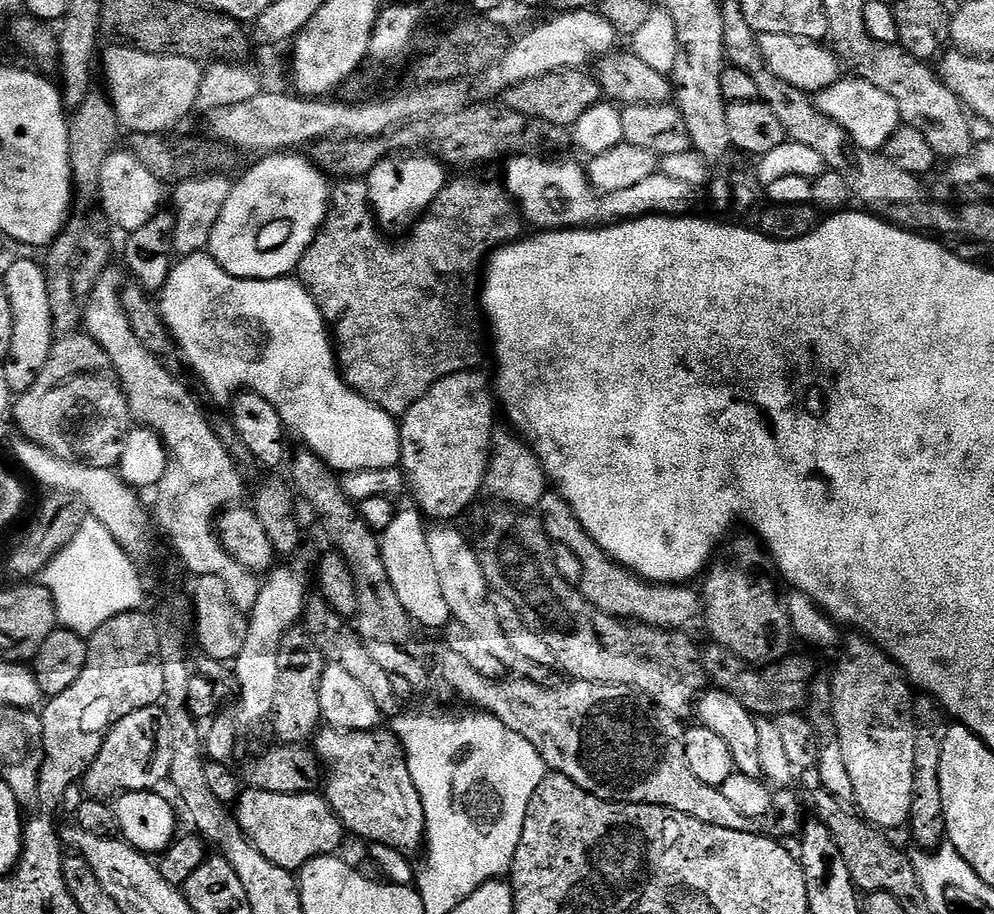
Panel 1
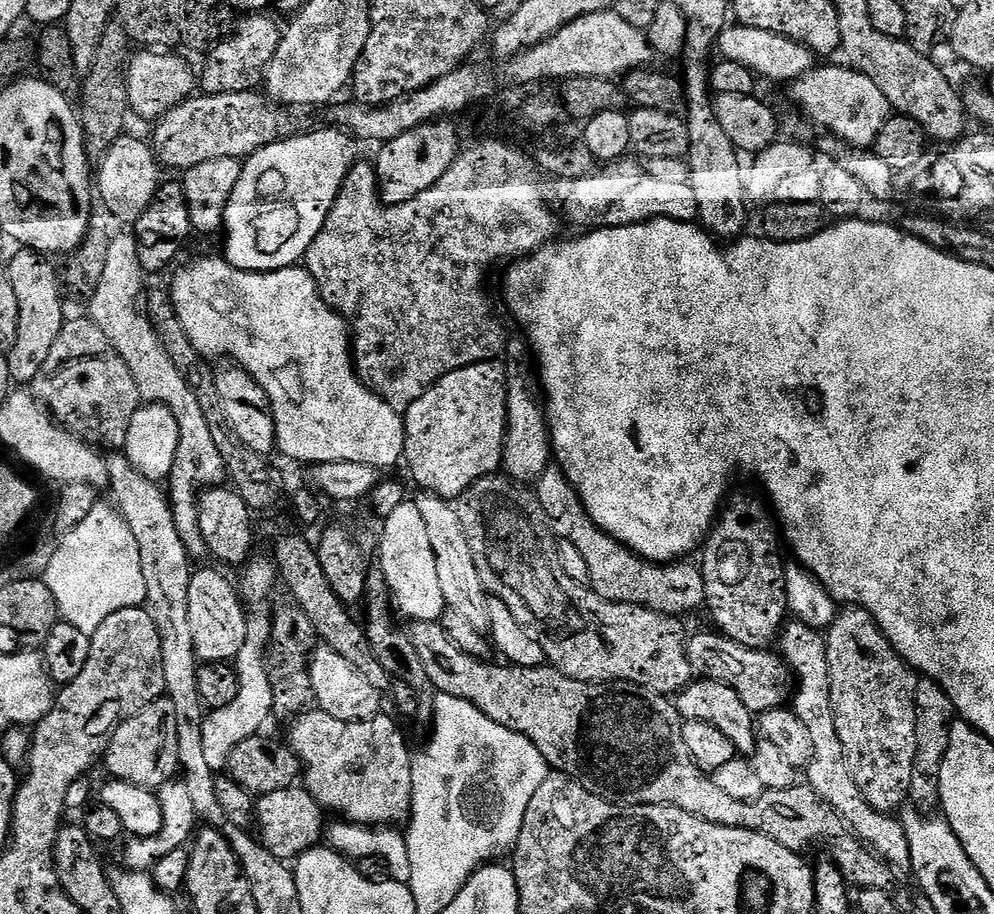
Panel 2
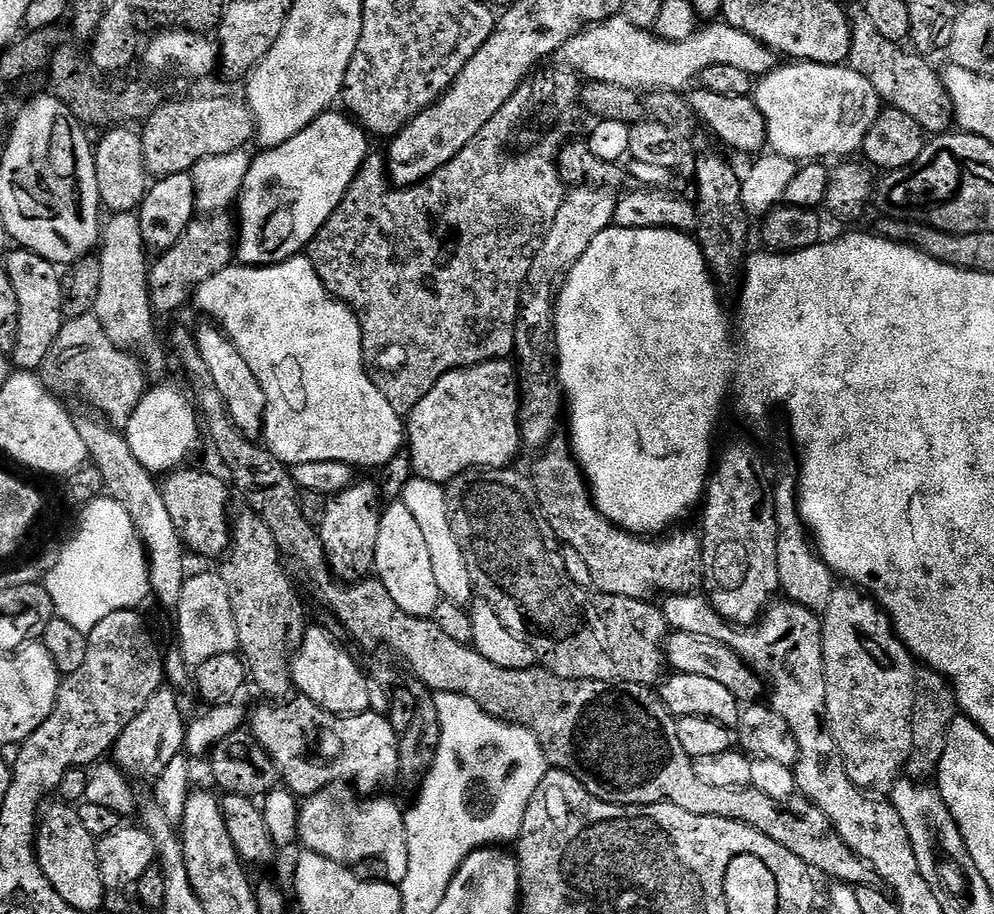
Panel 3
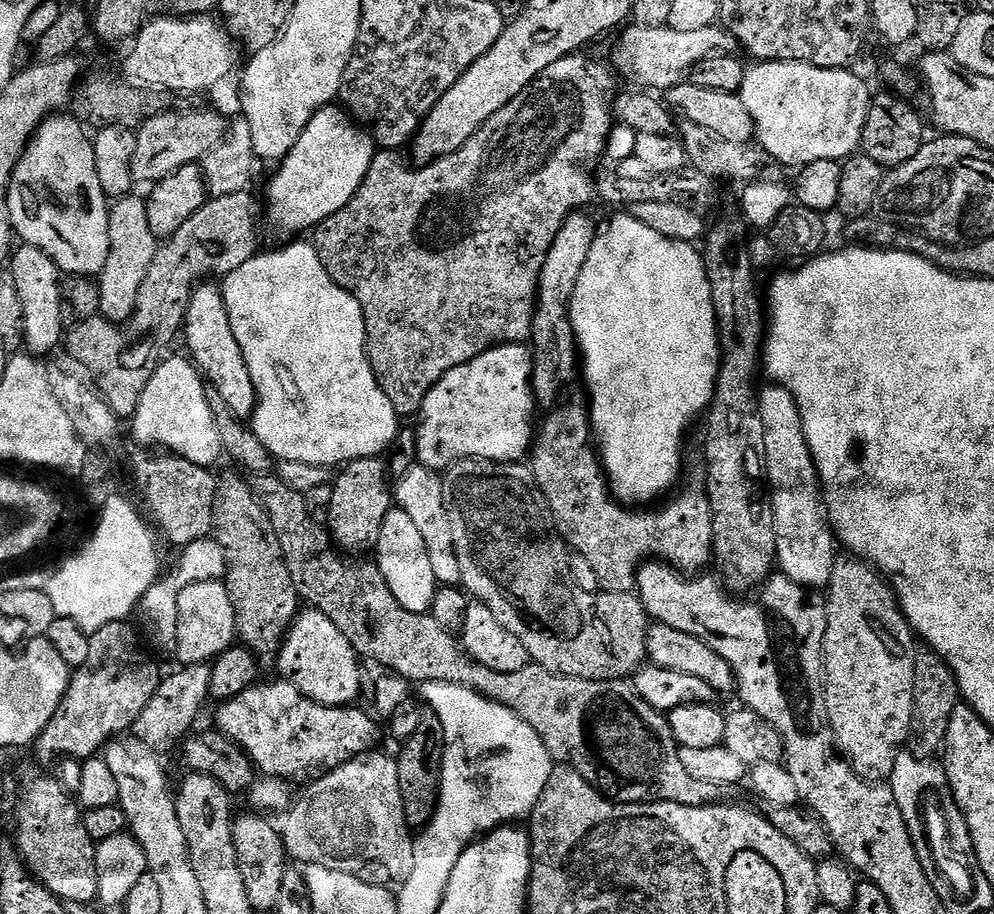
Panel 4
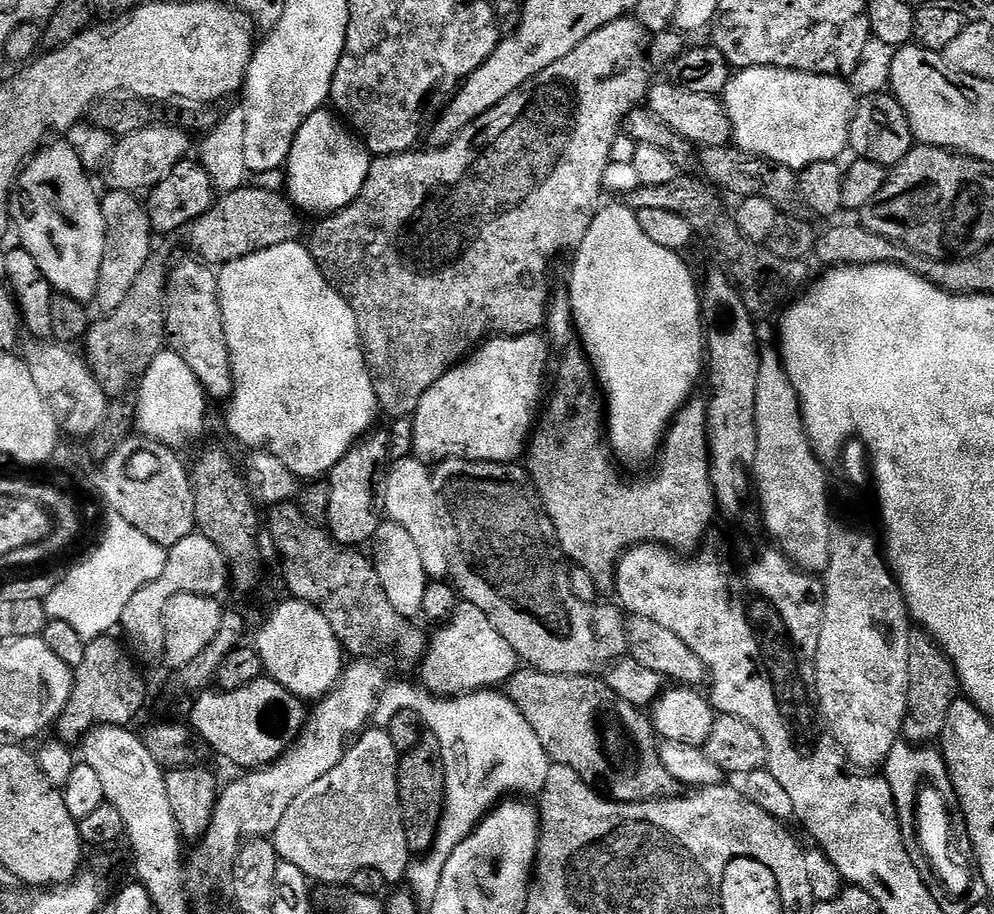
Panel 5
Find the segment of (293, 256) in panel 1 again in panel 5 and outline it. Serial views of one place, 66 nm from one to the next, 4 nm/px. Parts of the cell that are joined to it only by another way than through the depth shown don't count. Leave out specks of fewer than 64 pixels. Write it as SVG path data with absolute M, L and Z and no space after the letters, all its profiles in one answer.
M321 110L310 114L298 130L292 152L288 155L287 195L297 209L305 213L339 212L358 198L373 159L372 153L364 147L364 141L335 111Z

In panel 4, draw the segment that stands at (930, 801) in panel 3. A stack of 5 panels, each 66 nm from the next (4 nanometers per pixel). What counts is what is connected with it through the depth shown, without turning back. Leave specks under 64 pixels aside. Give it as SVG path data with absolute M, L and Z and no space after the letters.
M904 750L897 755L894 762L894 770L890 777L890 787L894 794L894 802L898 802L898 810L902 810L902 818L910 830L910 838L914 842L914 850L918 854L918 862L922 862L925 870L933 867L932 847L928 844L927 834L925 832L925 817L920 814L920 803L924 800L924 792L933 792L939 805L939 812L945 819L946 826L949 828L949 834L952 838L967 837L968 823L959 808L956 801L952 799L952 790L948 786L948 776L943 767L935 759L920 760L913 756L911 752Z

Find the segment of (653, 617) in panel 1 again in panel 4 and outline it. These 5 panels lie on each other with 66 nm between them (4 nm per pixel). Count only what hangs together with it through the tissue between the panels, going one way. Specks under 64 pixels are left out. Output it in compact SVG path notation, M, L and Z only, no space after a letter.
M583 395L580 396L572 396L569 400L561 399L545 415L548 417L541 428L539 425L530 449L532 477L547 505L555 531L573 553L582 555L590 562L601 589L606 592L632 592L636 586L636 574L645 562L663 562L680 574L696 574L707 569L704 567L709 567L710 564L714 534L707 491L700 489L699 492L696 488L688 488L685 492L677 491L667 501L669 504L665 508L633 510L631 507L621 506L609 489L604 466L594 447L589 401Z

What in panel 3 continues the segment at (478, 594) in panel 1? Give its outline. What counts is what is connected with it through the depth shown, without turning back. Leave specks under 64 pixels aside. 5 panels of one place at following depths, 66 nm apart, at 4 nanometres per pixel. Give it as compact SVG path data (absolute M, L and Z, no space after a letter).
M414 478L406 486L402 501L414 514L423 537L426 538L427 549L430 550L431 569L434 570L435 581L441 597L455 604L471 605L474 600L474 589L470 570L466 566L466 558L458 546L458 538L454 538L454 530L450 526L450 514L446 506L445 485L435 484L429 480Z

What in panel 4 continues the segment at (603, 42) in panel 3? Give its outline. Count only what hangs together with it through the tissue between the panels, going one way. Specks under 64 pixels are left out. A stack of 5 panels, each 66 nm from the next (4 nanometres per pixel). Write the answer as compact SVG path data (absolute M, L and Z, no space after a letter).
M633 23L628 27L619 33L621 34L620 41L617 42L616 49L612 52L610 64L619 75L621 72L626 79L636 83L633 85L644 90L672 88L687 77L694 62L702 62L702 58L731 53L734 48L732 37L720 26L702 30L674 30L667 26L651 29Z

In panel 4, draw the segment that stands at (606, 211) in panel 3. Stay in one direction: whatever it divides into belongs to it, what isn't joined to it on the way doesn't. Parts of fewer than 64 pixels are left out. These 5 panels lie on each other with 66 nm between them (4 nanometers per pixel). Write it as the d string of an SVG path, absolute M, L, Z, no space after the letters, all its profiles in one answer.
M577 210L565 218L564 224L558 230L542 262L540 278L536 282L534 311L530 316L530 336L532 332L530 386L533 400L544 410L550 410L556 406L562 394L560 392L567 380L571 378L574 362L576 363L575 337L572 334L572 324L568 320L568 304L572 301L578 274L598 235L598 228L595 228L584 215L583 211Z

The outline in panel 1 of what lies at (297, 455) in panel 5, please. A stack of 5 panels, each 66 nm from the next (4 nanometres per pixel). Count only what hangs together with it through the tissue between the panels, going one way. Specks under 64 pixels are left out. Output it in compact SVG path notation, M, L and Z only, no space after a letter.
M207 251L195 252L189 256L177 259L172 265L172 272L168 275L168 280L158 293L158 303L160 306L160 317L164 320L164 325L172 331L172 336L176 340L176 346L183 363L192 367L192 372L204 383L206 391L212 395L212 400L216 404L227 405L233 395L241 390L258 393L266 402L278 410L282 418L285 429L289 433L297 432L305 440L307 451L318 454L332 467L332 471L337 474L347 474L350 472L361 472L362 470L382 470L383 468L395 468L400 463L400 430L397 421L393 417L387 416L378 406L374 406L366 398L359 396L353 388L341 376L336 363L334 351L334 341L330 335L328 323L322 318L314 298L305 290L304 285L296 278L285 278L282 280L239 280L231 276Z

